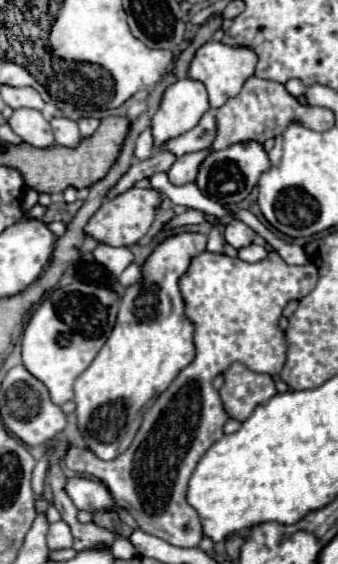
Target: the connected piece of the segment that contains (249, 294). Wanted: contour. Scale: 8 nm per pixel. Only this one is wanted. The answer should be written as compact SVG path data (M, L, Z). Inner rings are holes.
M208 250L194 256L188 270L178 280L180 294L186 304L184 310L186 318L194 326L194 344L196 344L194 362L178 374L178 378L170 384L170 388L162 392L154 402L154 406L144 414L142 426L124 454L120 454L110 462L104 462L98 460L86 448L70 448L64 458L66 466L74 472L90 474L100 482L104 482L110 488L116 504L128 510L138 522L140 530L144 530L146 534L162 538L178 548L196 548L204 538L204 532L196 510L190 508L186 502L186 486L198 460L206 454L206 450L214 442L218 442L224 436L222 428L228 420L218 390L212 386L212 380L218 374L222 374L232 362L242 362L256 373L272 374L272 376L280 374L286 362L286 332L278 328L278 318L282 316L284 306L292 298L298 300L304 298L316 286L316 282L318 282L318 270L314 264L290 266L276 252L270 252L264 260L254 264L244 262L240 258L230 258L226 254L214 254Z

